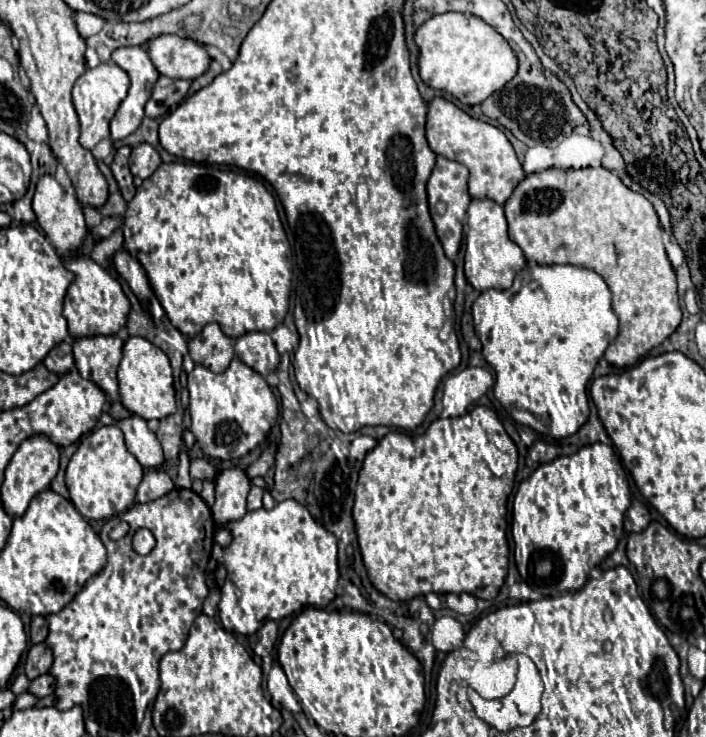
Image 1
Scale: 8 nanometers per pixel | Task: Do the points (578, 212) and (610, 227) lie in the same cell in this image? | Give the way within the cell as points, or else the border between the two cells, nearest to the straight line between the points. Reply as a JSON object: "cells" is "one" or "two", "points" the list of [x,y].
{"cells":"one","points":[[594,219]]}

